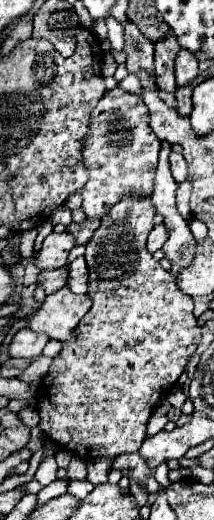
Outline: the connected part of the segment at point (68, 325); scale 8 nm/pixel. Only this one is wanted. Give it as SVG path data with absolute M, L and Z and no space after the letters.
M68 286L46 296L42 308L30 316L28 326L36 332L44 332L60 342L76 340L76 326L90 310L92 300L88 296L72 294Z

